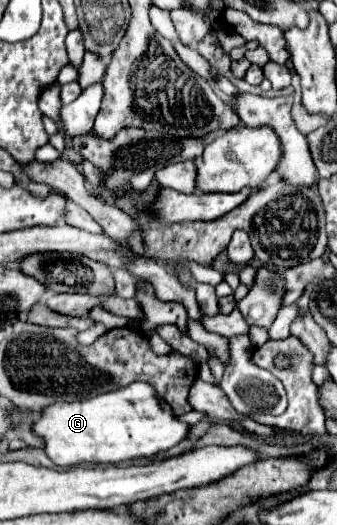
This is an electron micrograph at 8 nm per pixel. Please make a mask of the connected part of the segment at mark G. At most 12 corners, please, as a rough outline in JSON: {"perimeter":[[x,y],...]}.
{"perimeter":[[149,383],[47,405],[55,465],[119,463],[183,441]]}

